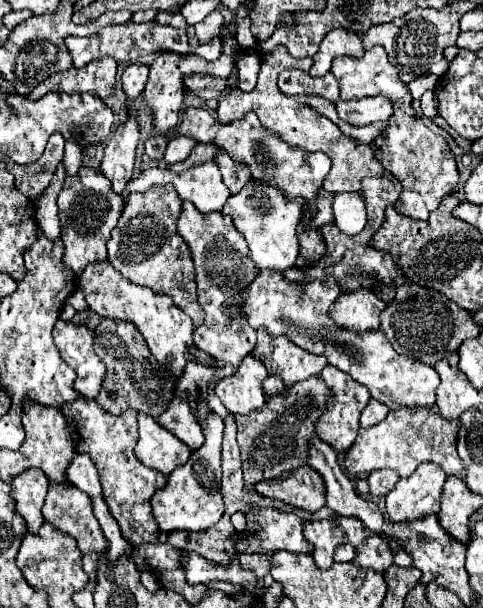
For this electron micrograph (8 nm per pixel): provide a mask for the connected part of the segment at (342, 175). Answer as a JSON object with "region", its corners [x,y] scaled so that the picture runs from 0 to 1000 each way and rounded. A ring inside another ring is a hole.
{"region":[[[588,76],[567,79],[555,89],[542,89],[542,112],[534,122],[534,145],[526,145],[522,151],[476,151],[472,161],[460,164],[460,178],[447,181],[447,194],[451,201],[468,204],[493,194],[505,194],[518,181],[526,181],[542,201],[542,207],[567,220],[576,220],[576,227],[588,227],[588,234],[600,243],[625,243],[634,250],[671,250],[683,257],[687,263],[687,280],[679,283],[675,296],[671,296],[671,313],[696,319],[696,316],[737,316],[749,309],[749,296],[754,293],[791,293],[795,289],[795,273],[778,263],[778,257],[770,253],[770,243],[762,243],[758,237],[737,234],[733,227],[720,227],[716,220],[708,220],[700,214],[700,207],[692,201],[683,201],[679,194],[671,194],[667,188],[650,184],[642,174],[634,174],[629,164],[621,161],[600,161],[592,155],[584,155],[571,141],[571,128],[584,115],[600,112],[617,112],[638,117],[648,105],[646,95],[609,95],[596,89],[596,82]]]}

